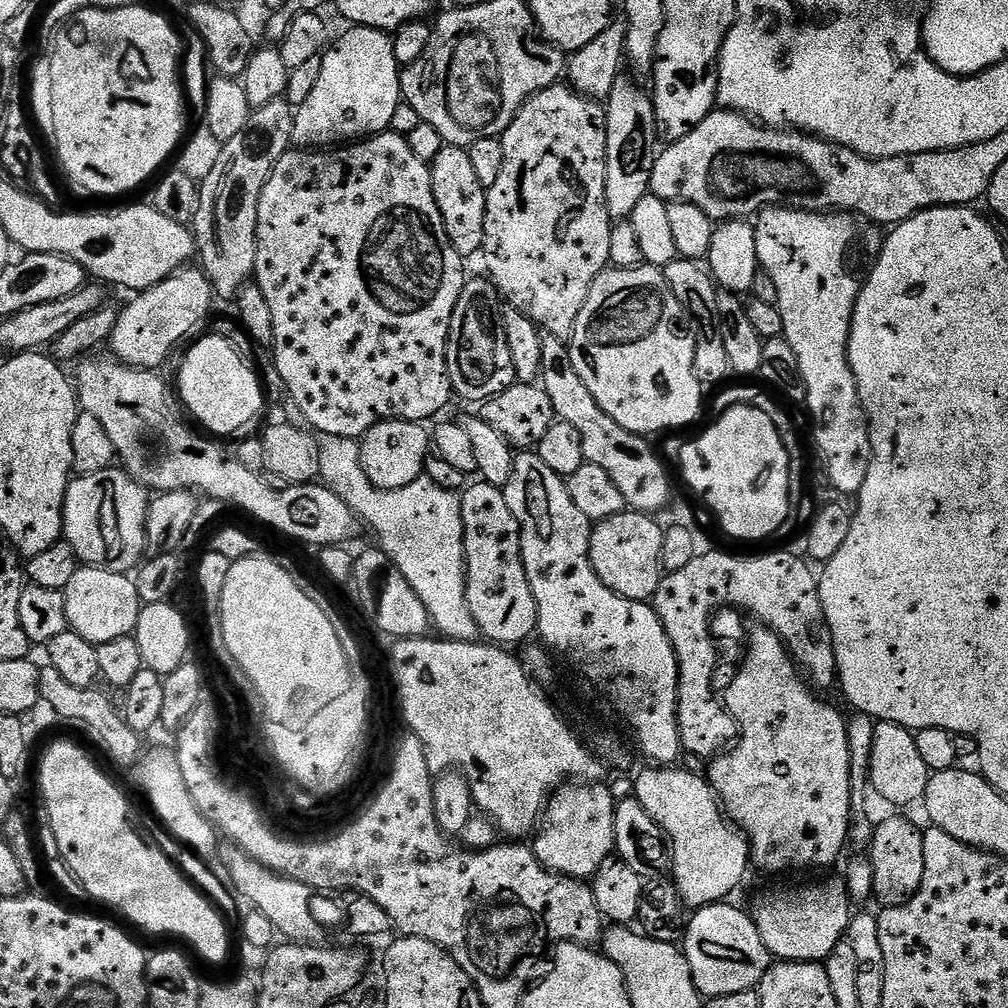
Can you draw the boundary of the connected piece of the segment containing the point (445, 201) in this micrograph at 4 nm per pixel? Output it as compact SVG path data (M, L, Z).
M445 146L430 165L432 169L432 185L434 186L434 202L438 202L438 210L442 210L442 222L446 226L446 234L465 258L479 253L484 247L484 231L486 230L486 189L478 182L478 174L474 174L474 165L470 163L467 148Z

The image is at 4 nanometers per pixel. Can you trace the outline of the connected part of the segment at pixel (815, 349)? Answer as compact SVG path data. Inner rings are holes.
M775 206L759 213L755 217L754 227L760 267L766 274L770 274L770 278L774 278L774 287L778 289L776 307L780 310L784 327L782 339L790 342L790 350L794 350L802 378L806 382L806 407L812 415L812 436L816 439L820 460L828 471L829 482L838 491L855 497L866 482L872 461L872 447L868 437L868 417L860 406L858 386L848 361L848 339L854 306L872 265L880 255L885 237L877 225L851 214L801 212L798 208Z

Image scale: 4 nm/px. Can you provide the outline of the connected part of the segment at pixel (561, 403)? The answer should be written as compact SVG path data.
M549 332L543 333L542 354L544 370L540 373L539 383L550 398L557 417L578 430L585 461L602 466L602 470L610 474L614 486L622 490L624 503L631 511L663 513L673 503L674 484L668 481L668 472L656 457L655 450L644 441L647 439L639 432L618 426L618 422L614 422L614 418L594 402L594 394L586 390L586 382L582 382L582 378L578 378L578 370L574 370L574 358L570 358L570 347L565 341L554 338L554 334Z

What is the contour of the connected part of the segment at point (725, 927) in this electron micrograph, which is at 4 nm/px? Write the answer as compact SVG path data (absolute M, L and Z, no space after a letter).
M732 902L708 904L704 908L695 909L682 933L682 947L685 958L690 962L690 974L694 978L694 986L705 998L751 992L759 985L760 979L770 967L766 942L762 942L762 934L758 934L755 920L745 909L743 912L742 909L735 908Z

